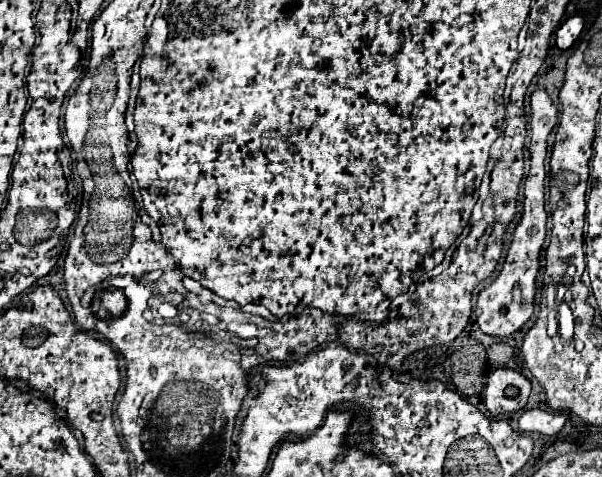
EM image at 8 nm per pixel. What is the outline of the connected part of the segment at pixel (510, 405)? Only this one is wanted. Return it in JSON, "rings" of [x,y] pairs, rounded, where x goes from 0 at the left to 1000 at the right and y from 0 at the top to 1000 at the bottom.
{"rings":[[[824,771],[804,813],[804,847],[817,872],[867,860],[877,830],[880,797],[850,771]]]}

